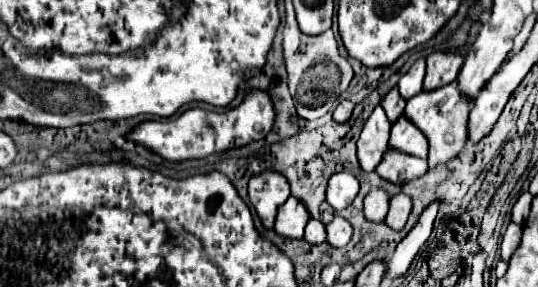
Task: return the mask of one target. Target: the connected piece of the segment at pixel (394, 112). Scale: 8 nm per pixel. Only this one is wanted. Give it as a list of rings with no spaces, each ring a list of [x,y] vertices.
[[[397,86],[393,90],[389,90],[389,94],[383,98],[381,106],[383,106],[387,118],[391,122],[395,122],[395,118],[405,110],[405,98],[399,94],[399,88]]]

